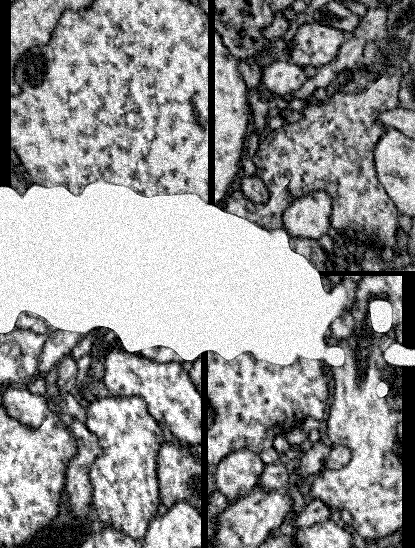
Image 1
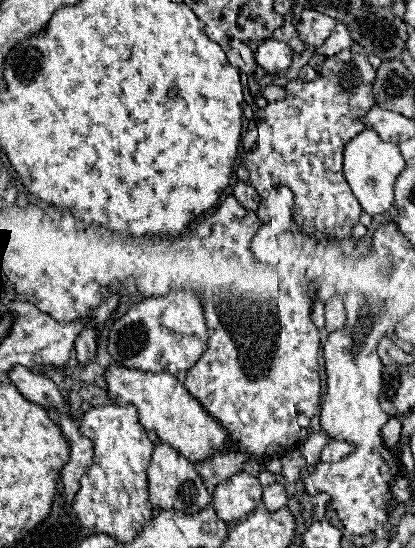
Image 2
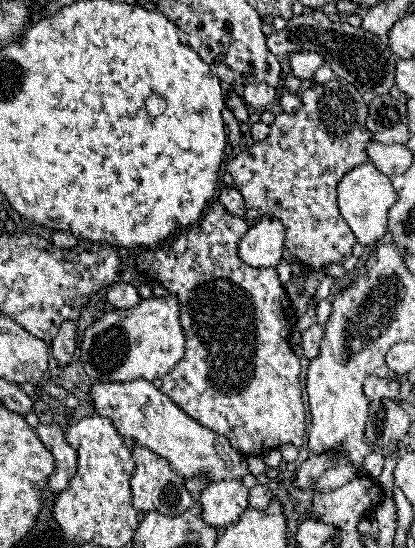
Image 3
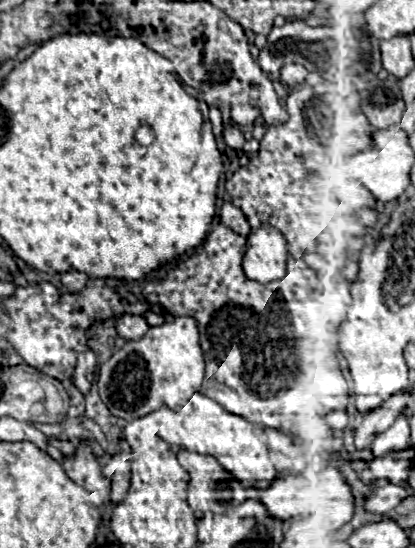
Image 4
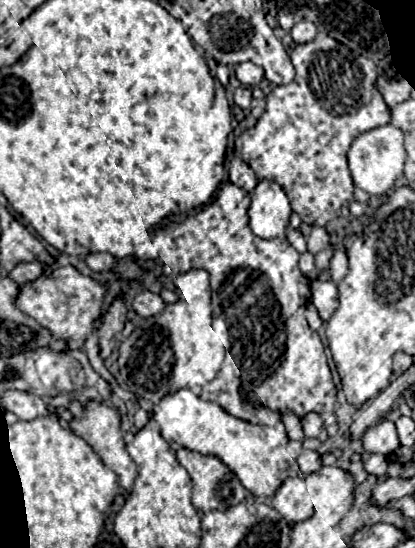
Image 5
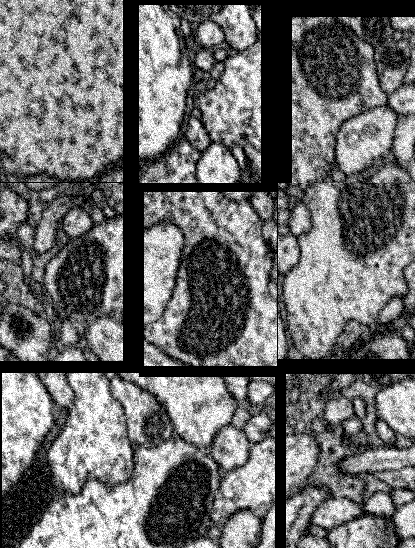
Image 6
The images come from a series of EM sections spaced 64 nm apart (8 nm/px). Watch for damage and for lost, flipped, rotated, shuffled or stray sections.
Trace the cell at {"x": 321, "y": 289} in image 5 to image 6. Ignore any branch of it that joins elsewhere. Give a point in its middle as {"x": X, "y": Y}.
{"x": 285, "y": 252}

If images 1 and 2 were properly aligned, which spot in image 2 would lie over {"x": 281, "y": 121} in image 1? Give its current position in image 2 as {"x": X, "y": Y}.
{"x": 270, "y": 99}

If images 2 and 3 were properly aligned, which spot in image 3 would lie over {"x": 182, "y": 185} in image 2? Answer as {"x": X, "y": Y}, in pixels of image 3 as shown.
{"x": 167, "y": 197}

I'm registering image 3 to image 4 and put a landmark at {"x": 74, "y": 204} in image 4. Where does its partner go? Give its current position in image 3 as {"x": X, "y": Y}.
{"x": 76, "y": 166}

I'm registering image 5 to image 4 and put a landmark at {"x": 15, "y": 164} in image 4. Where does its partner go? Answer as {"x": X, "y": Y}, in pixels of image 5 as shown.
{"x": 37, "y": 143}

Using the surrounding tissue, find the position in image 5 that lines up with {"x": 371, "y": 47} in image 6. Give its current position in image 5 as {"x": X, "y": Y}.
{"x": 376, "y": 63}

